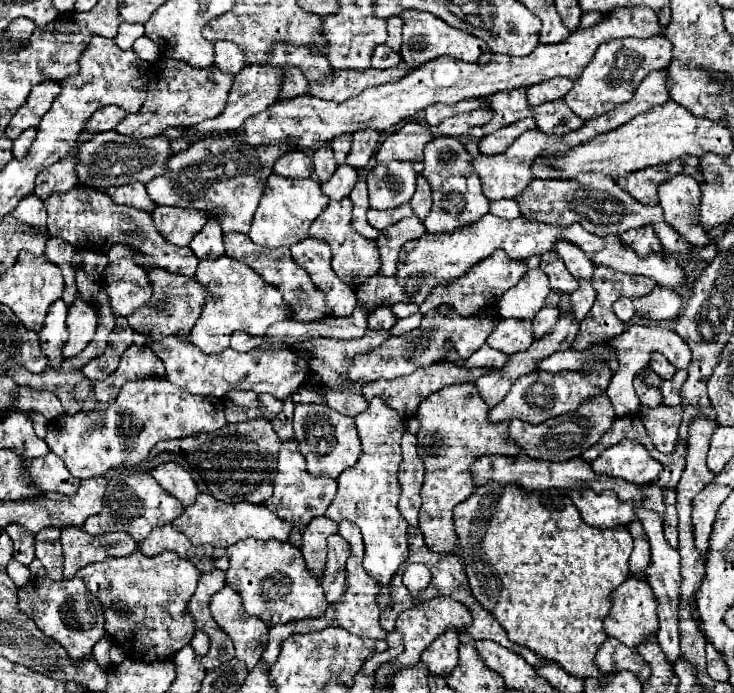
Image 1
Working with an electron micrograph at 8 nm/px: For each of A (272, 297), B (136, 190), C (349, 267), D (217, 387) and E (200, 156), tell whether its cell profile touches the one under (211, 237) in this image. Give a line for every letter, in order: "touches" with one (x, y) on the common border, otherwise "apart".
A: touches (212, 258)
B: apart
C: apart
D: apart
E: touches (220, 225)

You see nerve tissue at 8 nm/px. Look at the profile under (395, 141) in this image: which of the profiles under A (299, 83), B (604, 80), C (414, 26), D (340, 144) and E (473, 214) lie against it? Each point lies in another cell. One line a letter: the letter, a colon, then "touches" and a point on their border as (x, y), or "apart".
A: apart
B: apart
C: apart
D: apart
E: touches (424, 148)

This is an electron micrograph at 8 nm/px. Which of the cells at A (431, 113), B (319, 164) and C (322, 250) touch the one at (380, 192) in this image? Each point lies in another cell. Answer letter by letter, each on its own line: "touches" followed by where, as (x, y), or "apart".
A: apart
B: apart
C: apart

